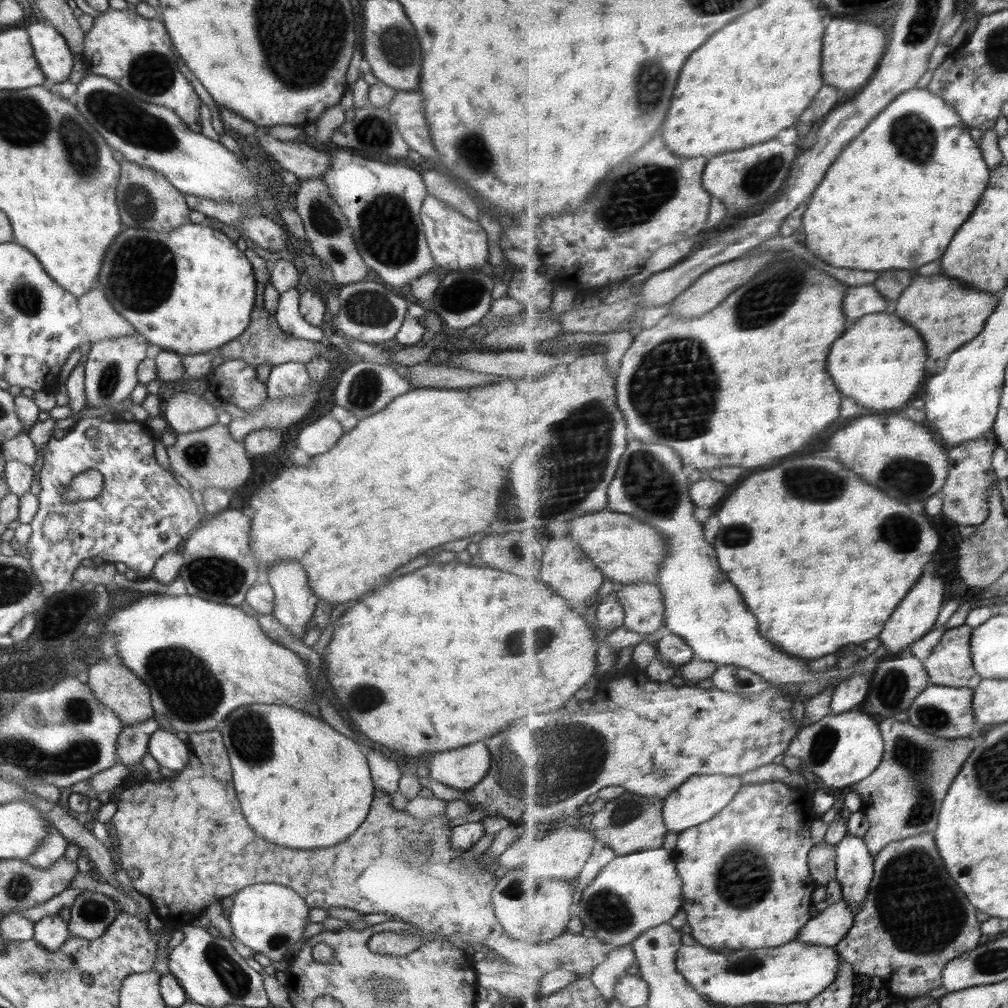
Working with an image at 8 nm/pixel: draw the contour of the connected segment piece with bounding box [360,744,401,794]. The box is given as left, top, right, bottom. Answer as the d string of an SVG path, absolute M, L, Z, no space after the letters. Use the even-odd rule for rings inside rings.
M360 744L360 750L368 758L370 774L375 788L380 788L380 790L390 794L396 792L401 778L396 762L389 759L387 753L380 754L380 752L372 750L372 748L366 748L364 744Z

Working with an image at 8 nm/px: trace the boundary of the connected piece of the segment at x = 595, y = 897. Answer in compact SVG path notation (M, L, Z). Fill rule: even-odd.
M664 846L616 857L583 892L580 904L582 906L579 916L585 927L596 930L596 937L613 948L632 945L644 933L665 925L684 909L685 879L681 877L675 851Z

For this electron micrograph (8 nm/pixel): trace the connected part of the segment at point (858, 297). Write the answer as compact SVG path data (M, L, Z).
M876 286L852 288L850 298L846 298L846 314L850 314L850 326L868 314L884 312L888 306L890 302L880 294Z

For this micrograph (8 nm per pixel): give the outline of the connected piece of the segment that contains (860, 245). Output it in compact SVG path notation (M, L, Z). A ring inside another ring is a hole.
M915 88L901 94L884 112L877 116L868 128L851 142L852 146L838 158L838 162L828 172L826 180L822 182L820 190L814 194L810 208L804 216L804 228L808 236L808 246L818 256L822 256L826 262L834 262L834 266L842 268L858 268L858 270L890 270L890 268L920 268L924 264L930 264L946 254L950 248L954 236L958 230L972 218L976 208L980 206L980 200L984 192L989 190L990 181L993 178L992 168L986 162L985 151L978 146L974 136L970 134L971 126L965 123L961 114L942 98L942 95L934 94L929 88Z

